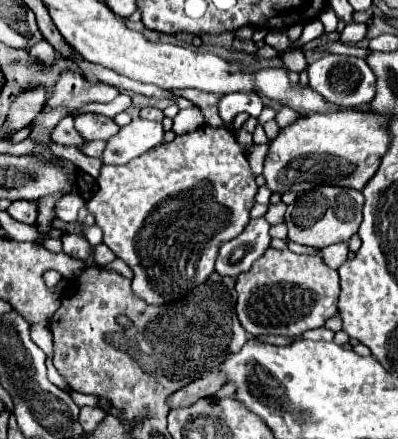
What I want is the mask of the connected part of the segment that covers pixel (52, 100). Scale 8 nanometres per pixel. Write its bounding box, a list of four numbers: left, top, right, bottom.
[30,74,118,142]

